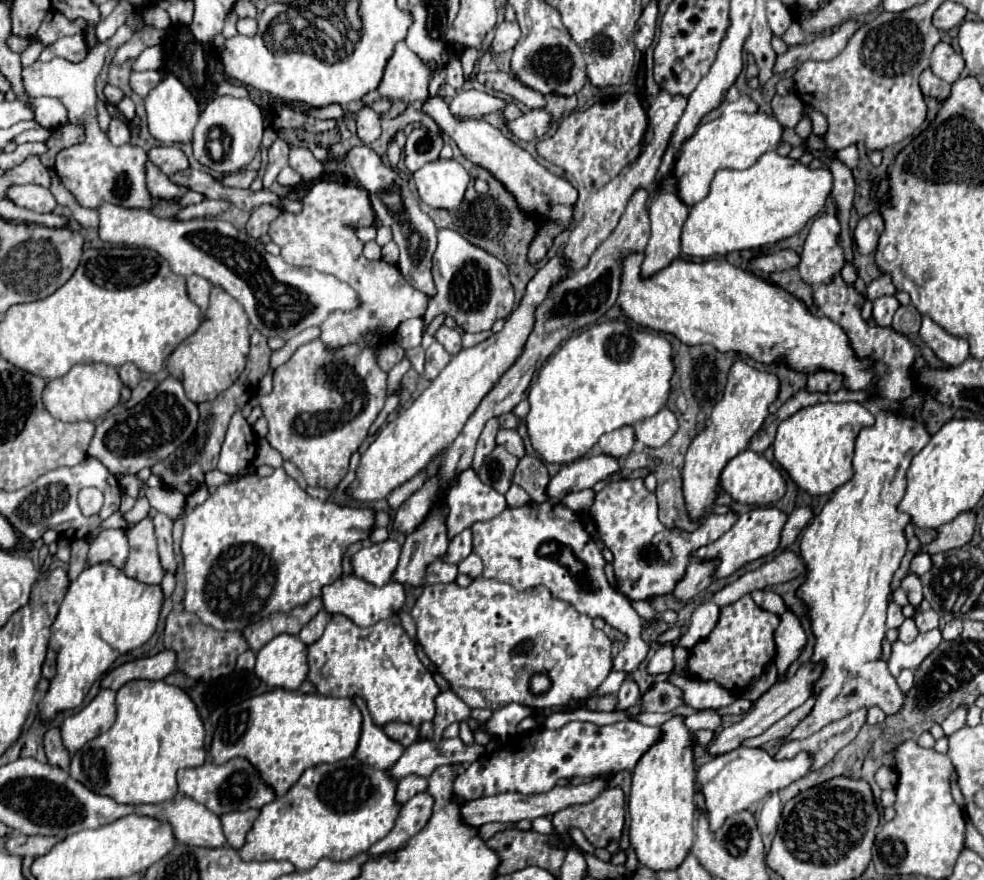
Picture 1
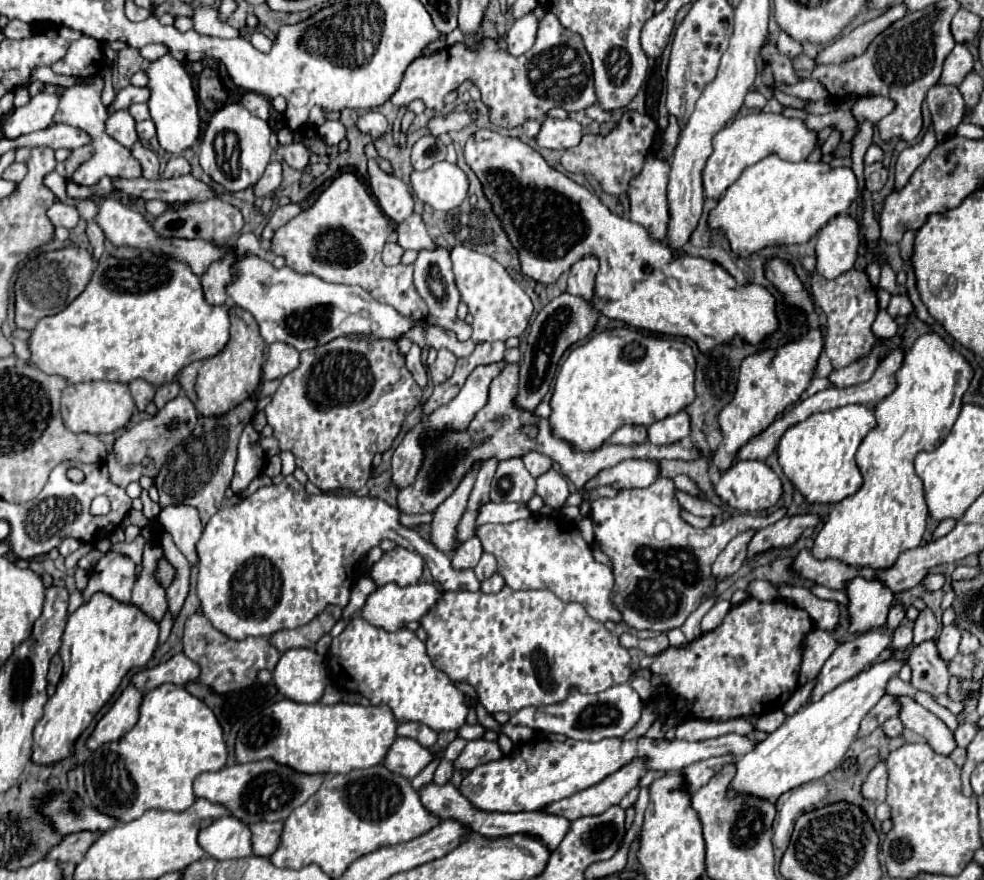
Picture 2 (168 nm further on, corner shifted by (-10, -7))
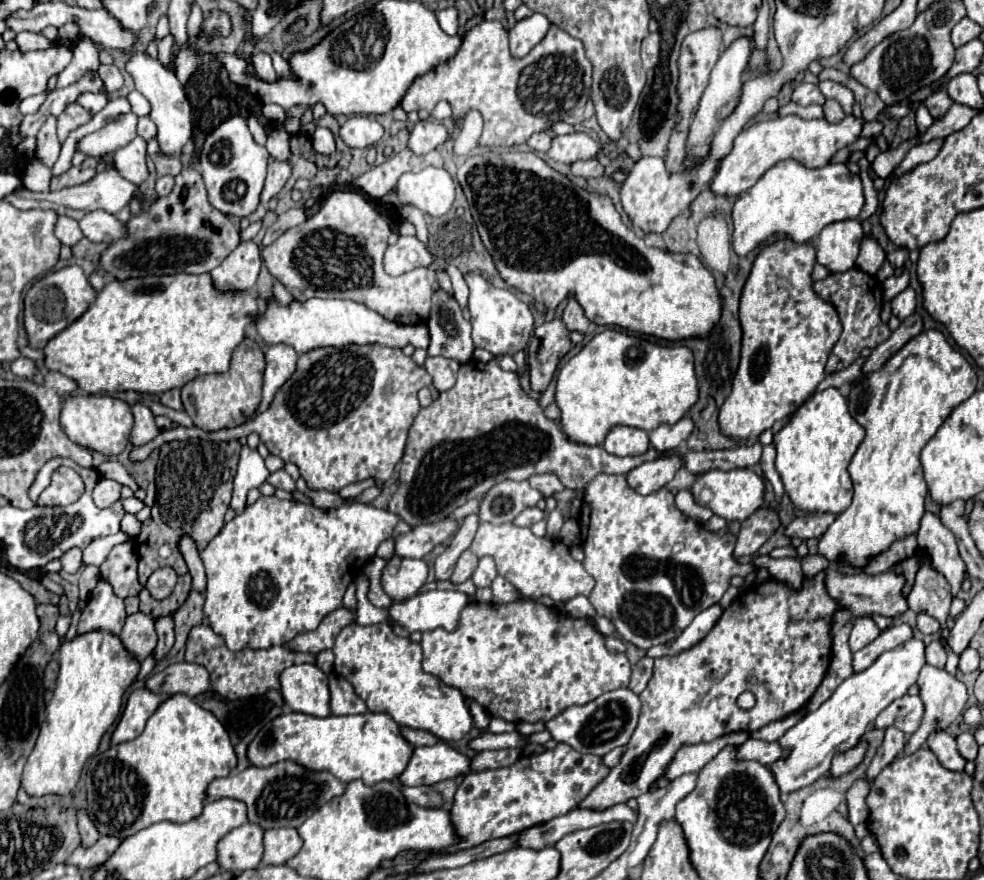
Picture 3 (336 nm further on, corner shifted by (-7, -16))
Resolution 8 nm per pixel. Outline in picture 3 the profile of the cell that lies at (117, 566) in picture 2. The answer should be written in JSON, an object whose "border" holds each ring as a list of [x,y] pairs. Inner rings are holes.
{"border":[[[100,580],[88,600],[88,606],[84,608],[84,612],[80,616],[78,634],[86,634],[92,630],[120,634],[124,620],[126,620],[124,600],[120,600],[112,592],[112,588],[108,588],[108,584],[104,584],[104,580]]]}

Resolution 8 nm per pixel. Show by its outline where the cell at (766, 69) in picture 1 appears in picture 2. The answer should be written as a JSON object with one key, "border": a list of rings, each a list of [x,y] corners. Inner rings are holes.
{"border":[[[769,41],[769,43],[763,43],[763,47],[761,47],[761,57],[763,57],[763,61],[771,67],[775,81],[781,81],[781,83],[797,83],[797,81],[799,81],[799,77],[797,77],[795,71],[793,71],[791,59],[785,57],[785,55],[781,55],[781,53],[777,51],[775,43],[771,43],[771,41]]]}

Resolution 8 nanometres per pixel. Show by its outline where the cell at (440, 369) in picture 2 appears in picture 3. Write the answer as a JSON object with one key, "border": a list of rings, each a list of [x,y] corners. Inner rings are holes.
{"border":[[[428,356],[426,362],[424,362],[424,368],[432,376],[434,388],[438,392],[444,392],[444,390],[454,386],[456,372],[458,372],[460,364],[456,360],[448,360],[448,358],[442,358],[442,356],[436,356],[436,358]]]}

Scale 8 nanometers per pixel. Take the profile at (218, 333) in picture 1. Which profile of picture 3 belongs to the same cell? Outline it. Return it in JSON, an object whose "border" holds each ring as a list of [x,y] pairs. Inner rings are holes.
{"border":[[[242,342],[232,356],[230,370],[224,374],[208,374],[198,376],[187,384],[192,384],[192,412],[187,412],[191,417],[194,426],[202,430],[222,430],[222,428],[234,428],[250,420],[250,416],[256,412],[260,404],[262,394],[262,374],[264,374],[264,352],[254,342],[254,348],[250,350],[246,342]]]}

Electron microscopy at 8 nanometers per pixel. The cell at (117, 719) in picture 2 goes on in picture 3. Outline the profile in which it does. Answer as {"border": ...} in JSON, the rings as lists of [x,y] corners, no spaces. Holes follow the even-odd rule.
{"border":[[[148,688],[134,690],[128,698],[126,710],[116,726],[116,732],[112,734],[112,744],[128,742],[128,740],[134,740],[136,736],[140,736],[146,726],[146,720],[156,712],[156,708],[162,702],[164,702],[164,698],[150,692]]]}

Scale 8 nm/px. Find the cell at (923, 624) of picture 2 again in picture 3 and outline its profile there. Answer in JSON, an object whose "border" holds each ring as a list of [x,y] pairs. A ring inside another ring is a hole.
{"border":[[[934,640],[932,644],[926,646],[926,660],[928,660],[928,664],[932,664],[936,668],[944,668],[946,652],[944,652],[944,646],[938,640]]]}

